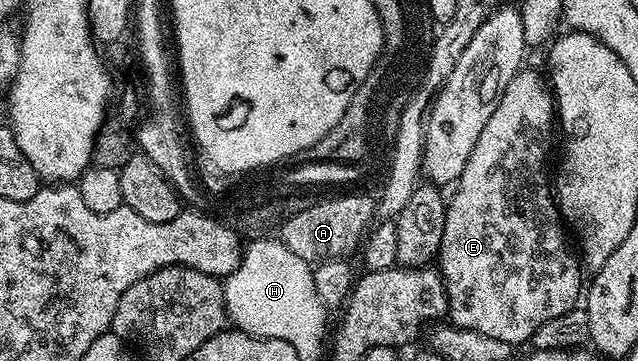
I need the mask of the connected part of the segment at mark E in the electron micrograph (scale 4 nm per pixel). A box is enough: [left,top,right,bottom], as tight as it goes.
[437,69,585,345]

